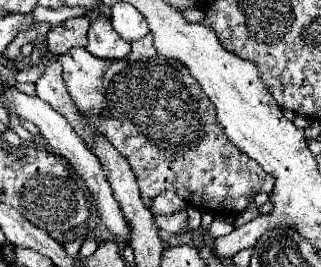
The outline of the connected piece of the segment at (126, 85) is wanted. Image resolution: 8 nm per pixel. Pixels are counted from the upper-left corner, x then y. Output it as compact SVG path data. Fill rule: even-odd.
M151 32L141 40L135 40L131 52L133 54L127 56L127 60L99 60L85 48L71 48L69 54L59 56L59 62L63 66L65 86L75 104L91 118L95 126L99 126L99 130L137 172L141 196L145 200L153 200L163 190L173 190L197 210L207 210L213 216L225 216L245 212L251 196L259 192L269 194L275 178L265 174L255 160L229 142L217 124L215 106L207 100L207 96L203 96L203 90L195 84L195 78L187 72L187 68L179 60L159 56L159 52L155 52Z

